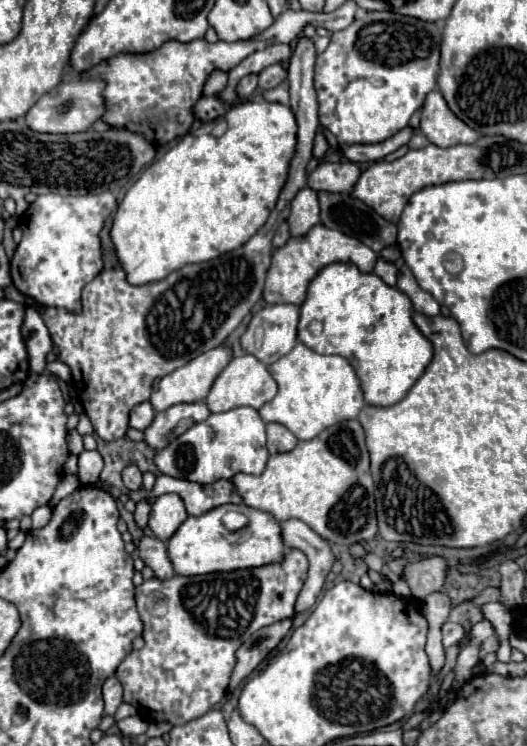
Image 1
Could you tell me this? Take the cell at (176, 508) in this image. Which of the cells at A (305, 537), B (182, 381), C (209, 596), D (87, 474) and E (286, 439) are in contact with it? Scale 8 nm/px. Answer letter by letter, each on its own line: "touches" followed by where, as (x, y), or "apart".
A: apart
B: apart
C: apart
D: apart
E: apart

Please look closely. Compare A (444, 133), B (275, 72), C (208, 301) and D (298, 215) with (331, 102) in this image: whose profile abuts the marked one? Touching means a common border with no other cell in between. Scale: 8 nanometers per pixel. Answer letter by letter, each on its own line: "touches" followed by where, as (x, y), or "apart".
A: touches (427, 95)
B: apart
C: touches (315, 90)
D: apart

